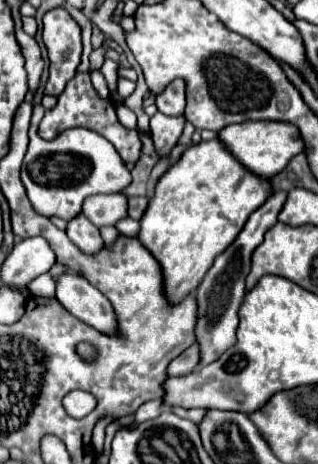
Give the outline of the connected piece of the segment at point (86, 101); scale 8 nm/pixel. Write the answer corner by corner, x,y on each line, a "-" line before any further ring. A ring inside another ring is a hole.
77,73
65,87
65,91
59,95
57,99
57,105
53,109
49,109
39,125
39,135
41,139
47,139
51,141
53,137
57,137
61,131
65,129
73,129
73,127
85,127
85,129
91,129
103,137
107,137
107,141
113,143
113,147
117,149
117,153
121,155
121,159
125,163
135,163
139,159
139,153
141,153
141,141
137,137
137,133
133,129
125,129
117,115
115,115
115,103
111,99
101,99
97,95
97,91
93,89
91,81
89,81
89,75
87,73

